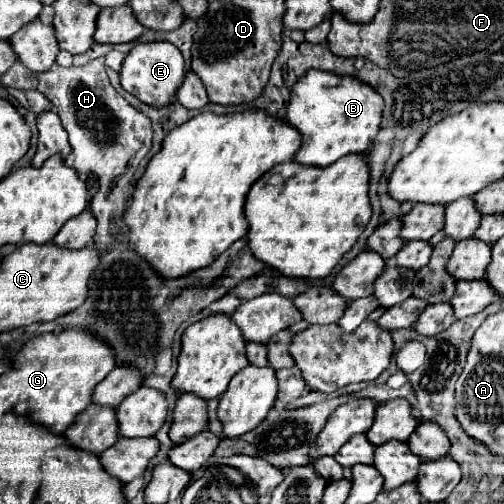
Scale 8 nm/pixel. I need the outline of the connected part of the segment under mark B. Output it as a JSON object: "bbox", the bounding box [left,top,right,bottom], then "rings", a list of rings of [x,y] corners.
{"bbox":[282,70,382,168],"rings":[[[320,70],[306,72],[304,78],[292,86],[290,102],[282,118],[286,124],[296,126],[302,136],[302,144],[292,160],[298,164],[324,168],[346,154],[366,152],[380,130],[382,108],[382,96],[372,92],[368,84],[362,84],[356,78]]]}

